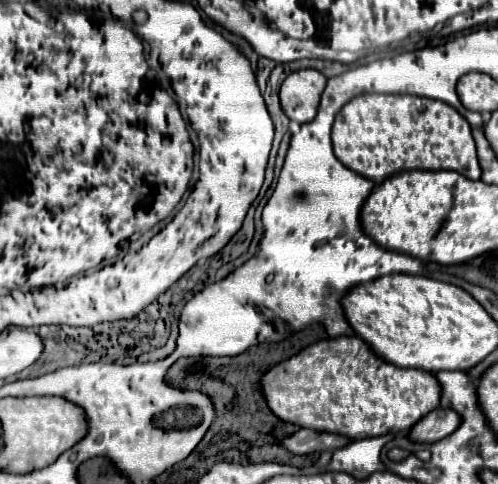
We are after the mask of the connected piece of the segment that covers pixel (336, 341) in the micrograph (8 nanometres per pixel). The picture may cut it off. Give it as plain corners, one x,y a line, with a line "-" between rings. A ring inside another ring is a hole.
334,337
312,343
290,359
270,367
260,379
262,395
270,411
282,421
314,431
326,431
344,435
348,439
378,437
386,433
408,433
414,423
420,421
440,403
440,385
436,377
422,369
400,369
372,353
372,349
360,337

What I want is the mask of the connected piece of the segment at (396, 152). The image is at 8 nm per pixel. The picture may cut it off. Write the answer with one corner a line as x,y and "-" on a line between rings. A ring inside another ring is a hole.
356,95
336,113
332,147
338,161
374,183
408,169
448,169
468,179
480,179
482,173
468,121
450,105
416,95

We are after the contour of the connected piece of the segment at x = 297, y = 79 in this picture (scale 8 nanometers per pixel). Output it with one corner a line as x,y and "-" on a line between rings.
300,69
290,73
280,87
280,105
284,113
296,123
312,121
324,85
326,77
316,69

